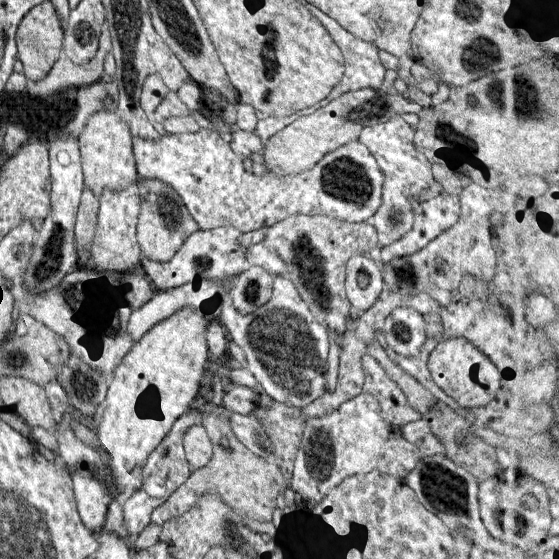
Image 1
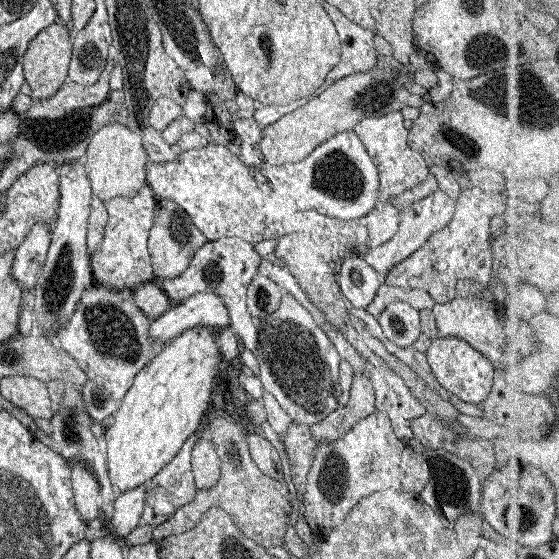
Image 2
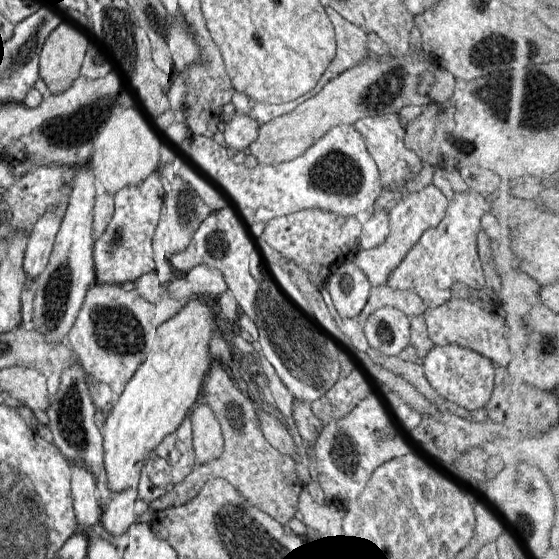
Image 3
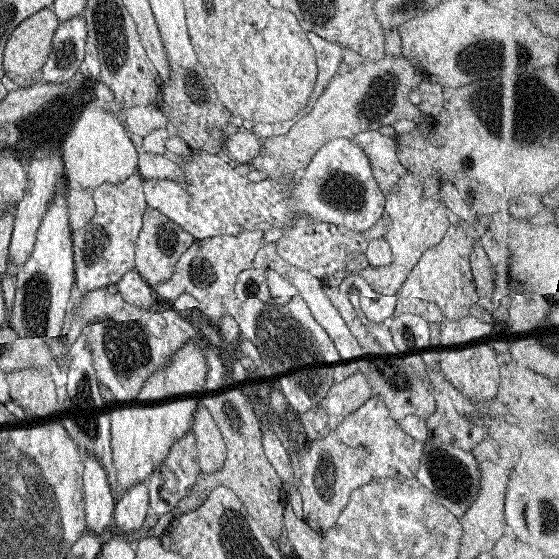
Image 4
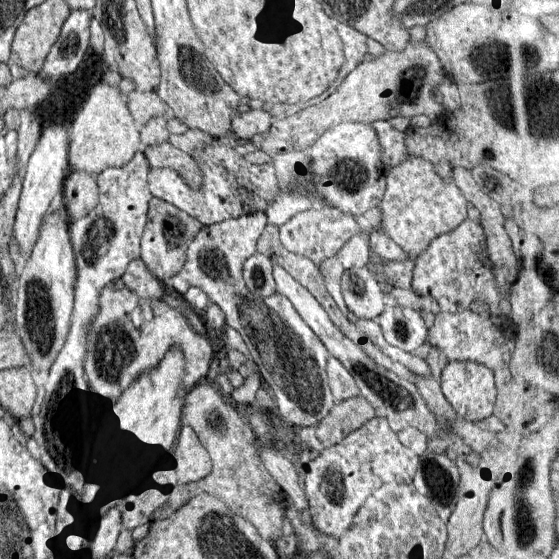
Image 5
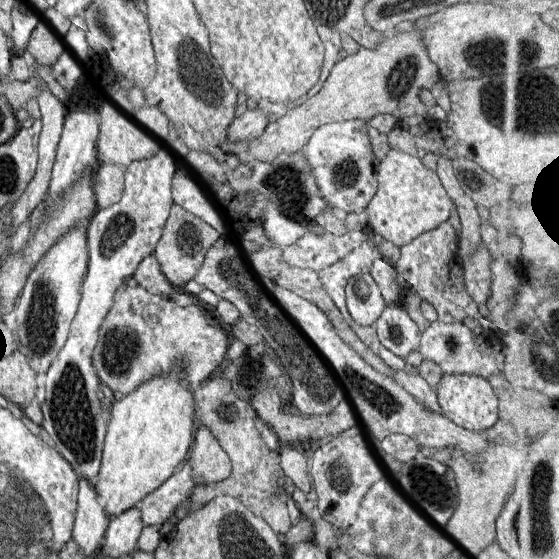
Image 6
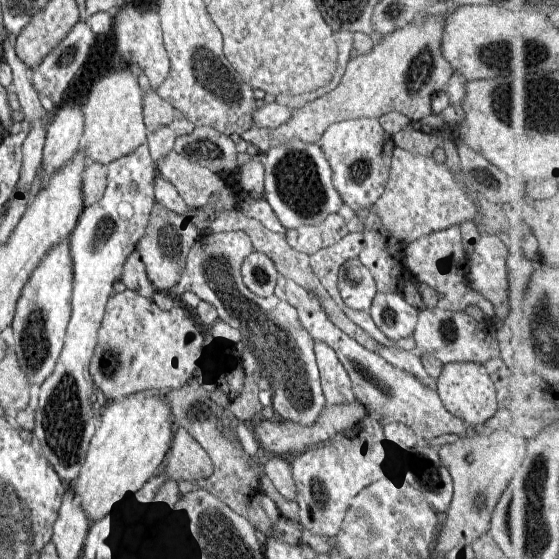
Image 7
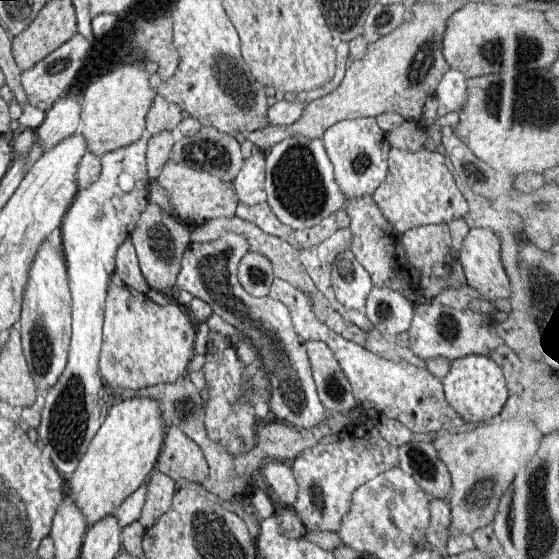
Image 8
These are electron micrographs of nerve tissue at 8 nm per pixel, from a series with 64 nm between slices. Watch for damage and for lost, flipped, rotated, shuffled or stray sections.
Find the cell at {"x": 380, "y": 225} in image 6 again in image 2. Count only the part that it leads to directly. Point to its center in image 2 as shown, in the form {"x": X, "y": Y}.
{"x": 431, "y": 215}

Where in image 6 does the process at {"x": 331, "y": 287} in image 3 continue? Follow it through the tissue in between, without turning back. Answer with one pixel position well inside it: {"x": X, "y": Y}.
{"x": 365, "y": 302}

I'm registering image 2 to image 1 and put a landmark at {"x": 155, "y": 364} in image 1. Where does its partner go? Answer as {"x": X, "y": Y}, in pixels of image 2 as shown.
{"x": 171, "y": 377}

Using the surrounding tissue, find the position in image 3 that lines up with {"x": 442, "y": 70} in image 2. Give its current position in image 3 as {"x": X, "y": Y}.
{"x": 445, "y": 72}

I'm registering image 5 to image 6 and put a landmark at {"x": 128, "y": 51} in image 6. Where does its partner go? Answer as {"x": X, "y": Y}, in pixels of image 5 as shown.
{"x": 134, "y": 50}

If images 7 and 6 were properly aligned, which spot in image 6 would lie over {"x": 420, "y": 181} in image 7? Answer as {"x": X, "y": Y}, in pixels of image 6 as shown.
{"x": 411, "y": 179}

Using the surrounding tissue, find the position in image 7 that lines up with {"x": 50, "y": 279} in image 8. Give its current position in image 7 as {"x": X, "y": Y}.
{"x": 51, "y": 291}

